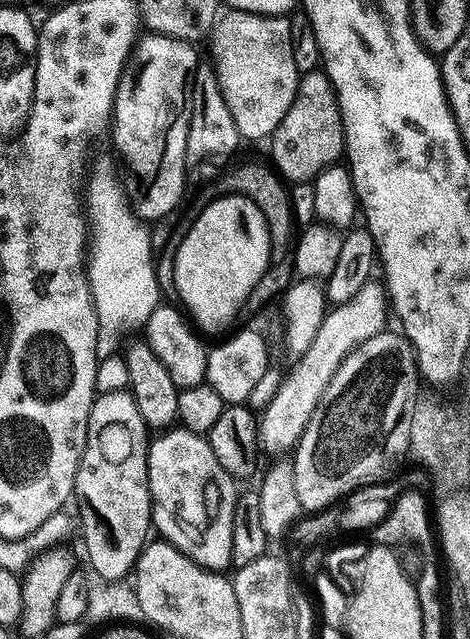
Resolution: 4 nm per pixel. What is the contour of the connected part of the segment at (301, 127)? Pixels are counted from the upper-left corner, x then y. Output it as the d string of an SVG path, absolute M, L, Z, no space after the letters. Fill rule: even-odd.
M316 71L300 76L293 103L289 111L285 111L285 119L281 119L281 123L271 134L269 144L270 160L274 168L280 177L291 183L314 182L317 174L336 164L344 156L343 120L335 98L335 89L326 72Z

